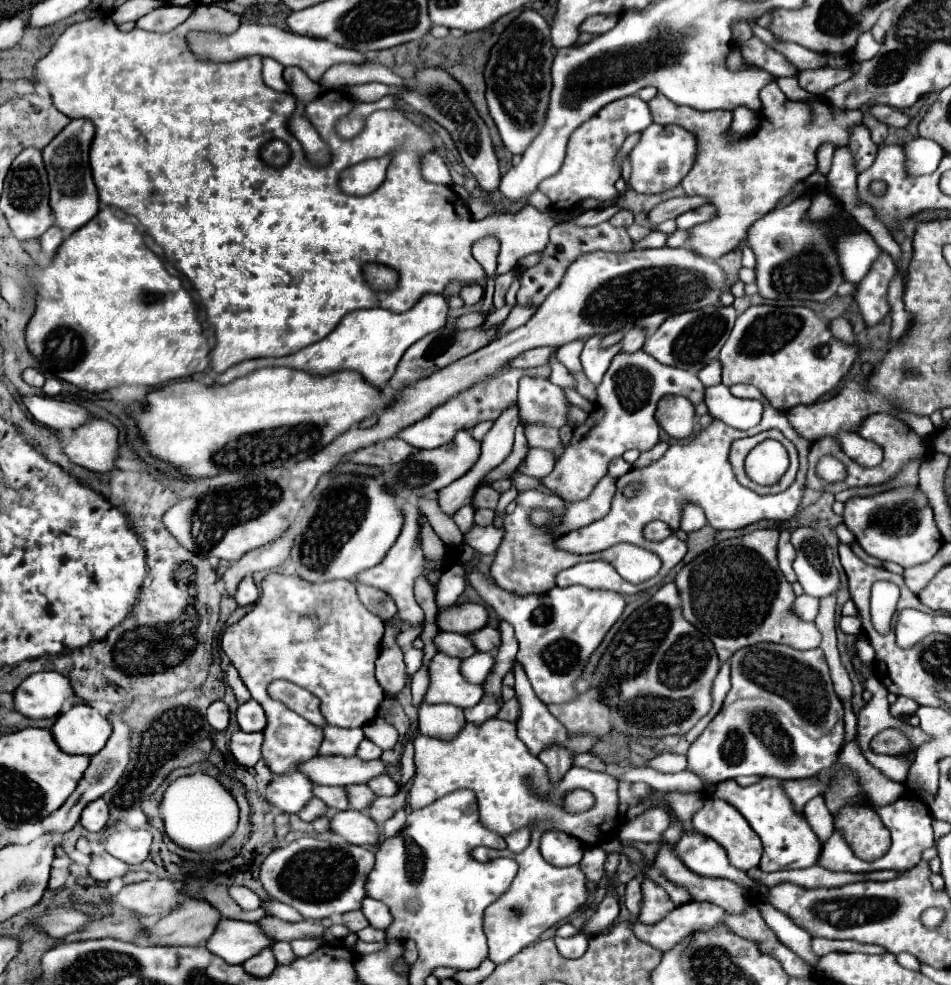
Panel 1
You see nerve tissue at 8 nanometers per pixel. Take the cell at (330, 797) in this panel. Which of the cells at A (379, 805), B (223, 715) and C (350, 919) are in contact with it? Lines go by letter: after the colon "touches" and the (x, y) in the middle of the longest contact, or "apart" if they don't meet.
A: apart
B: apart
C: apart

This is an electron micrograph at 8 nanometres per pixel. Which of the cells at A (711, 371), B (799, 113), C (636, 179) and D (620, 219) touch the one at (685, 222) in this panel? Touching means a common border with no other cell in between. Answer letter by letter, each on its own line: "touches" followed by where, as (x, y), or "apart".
A: apart
B: touches (711, 220)
C: apart
D: apart

